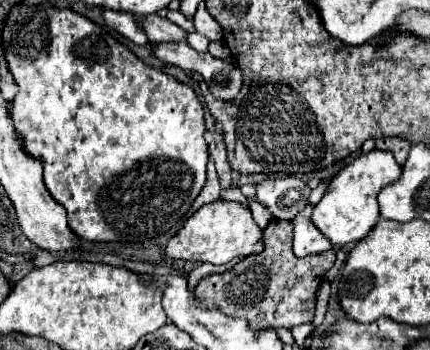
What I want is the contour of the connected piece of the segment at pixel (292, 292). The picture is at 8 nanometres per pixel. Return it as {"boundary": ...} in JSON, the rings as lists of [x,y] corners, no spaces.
{"boundary":[[[273,219],[263,231],[263,253],[245,257],[233,269],[225,273],[205,275],[195,295],[205,307],[217,307],[221,313],[237,319],[249,321],[249,329],[269,329],[269,327],[295,327],[313,321],[315,297],[319,285],[325,281],[325,273],[335,263],[335,251],[313,253],[309,257],[297,257],[291,251],[293,223]]]}

